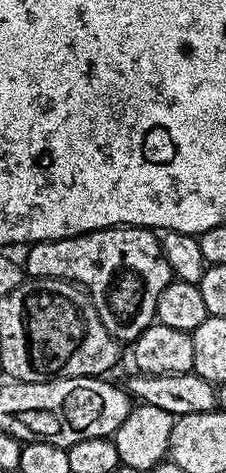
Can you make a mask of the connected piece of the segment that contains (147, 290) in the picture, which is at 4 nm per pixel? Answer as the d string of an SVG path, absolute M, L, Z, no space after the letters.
M111 226L105 230L91 230L62 240L33 242L27 247L28 255L22 258L22 269L28 278L57 278L72 282L87 294L98 312L98 320L106 324L106 332L120 344L135 342L146 328L156 322L158 296L162 288L173 282L172 269L160 247L160 238L151 229L142 226Z

